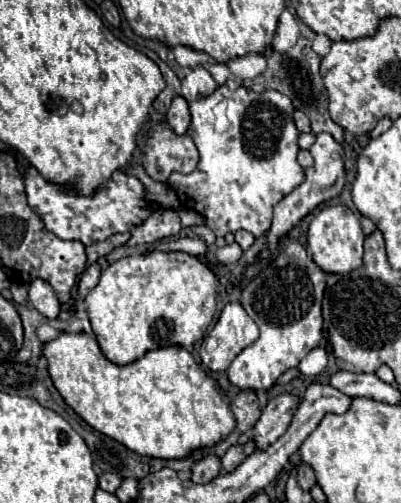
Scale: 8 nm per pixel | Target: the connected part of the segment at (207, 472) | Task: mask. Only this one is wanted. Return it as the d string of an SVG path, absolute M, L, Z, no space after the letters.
M208 455L192 467L194 483L210 483L220 473L220 459L216 455Z

